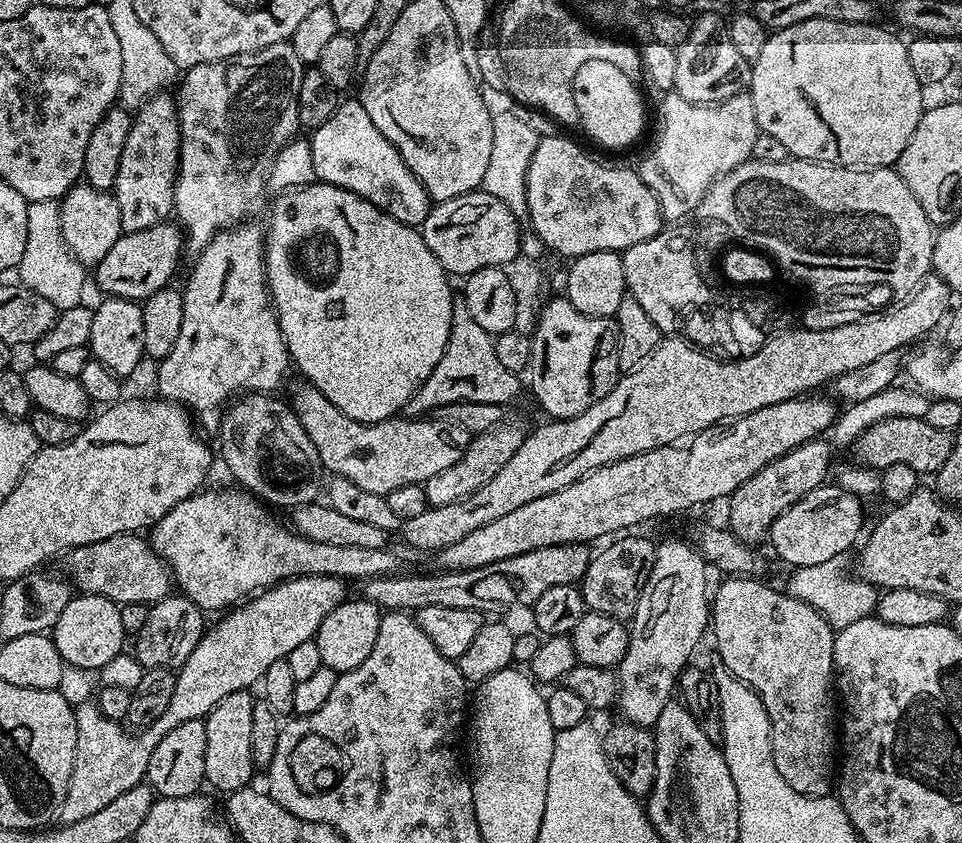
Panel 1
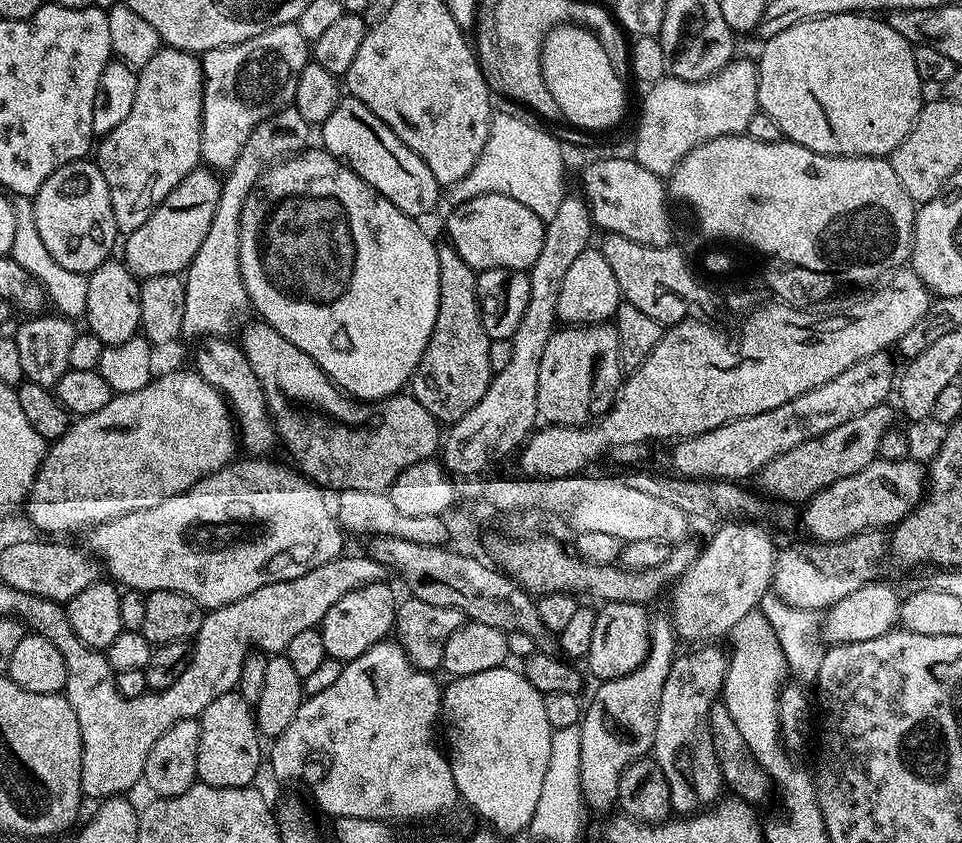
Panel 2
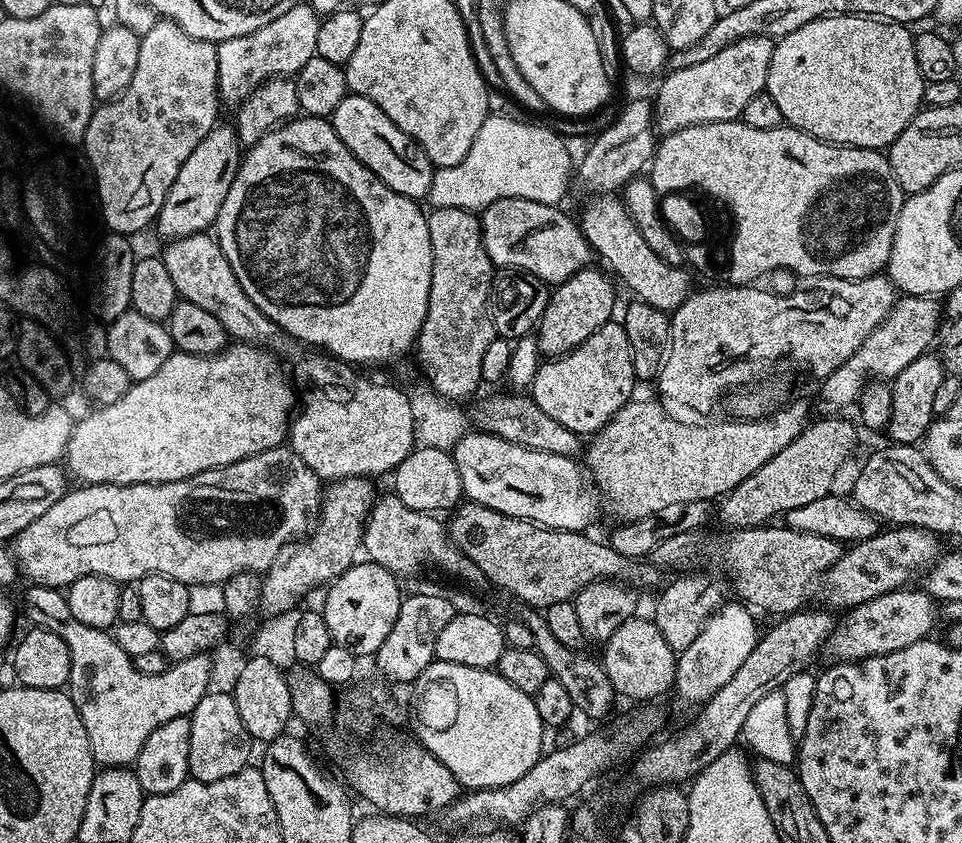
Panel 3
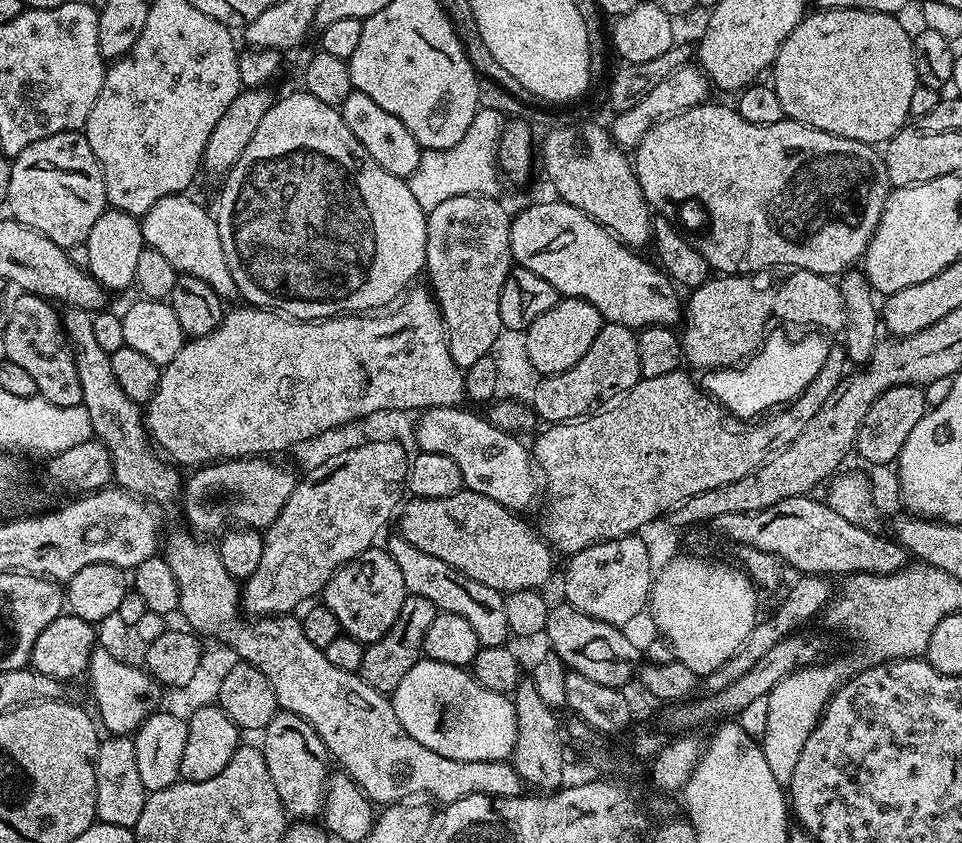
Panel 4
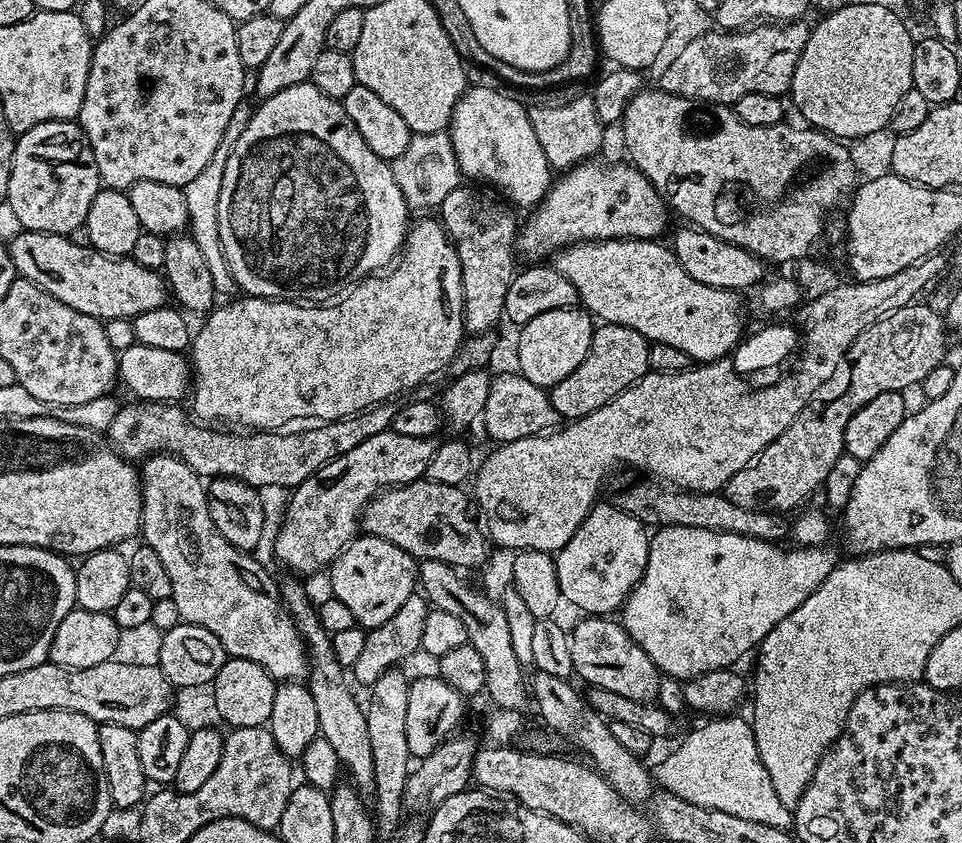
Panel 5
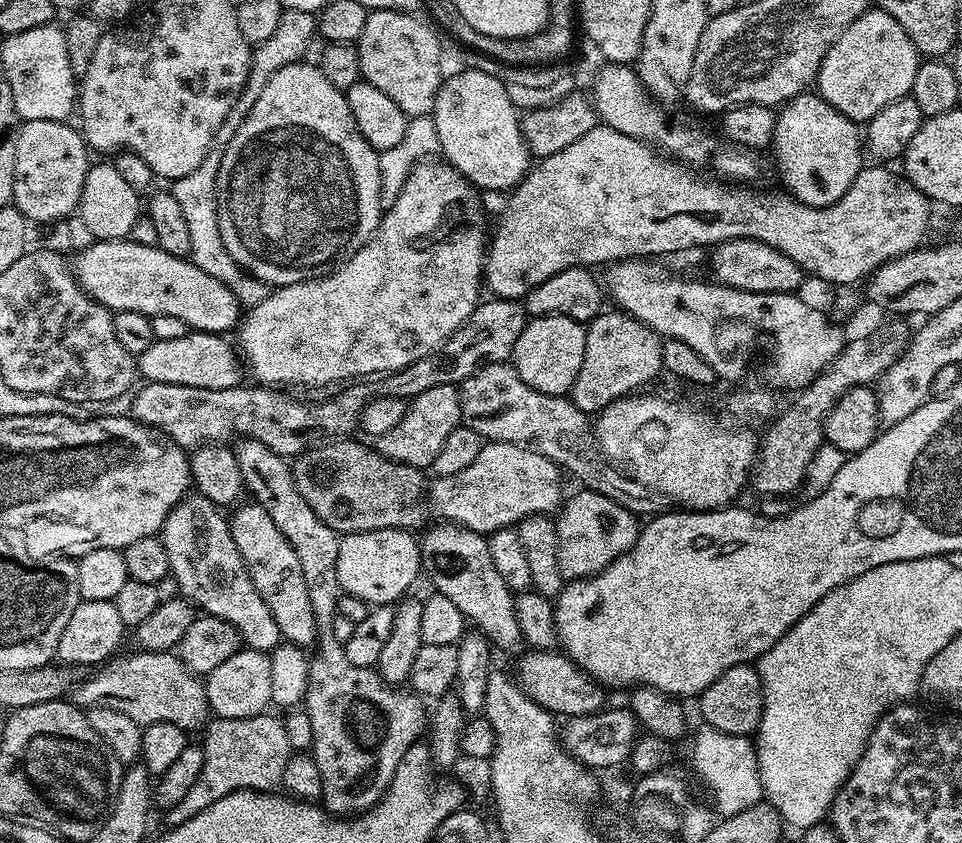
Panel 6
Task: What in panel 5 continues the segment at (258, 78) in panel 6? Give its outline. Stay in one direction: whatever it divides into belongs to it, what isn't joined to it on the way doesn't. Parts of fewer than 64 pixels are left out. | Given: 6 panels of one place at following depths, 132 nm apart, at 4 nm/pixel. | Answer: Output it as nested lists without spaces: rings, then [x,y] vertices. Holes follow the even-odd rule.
[[[241,102],[234,110],[234,118],[226,125],[226,130],[222,134],[222,142],[218,142],[218,147],[214,149],[214,155],[210,162],[190,182],[182,185],[184,197],[186,198],[186,214],[188,215],[188,227],[191,238],[198,242],[198,250],[208,263],[210,274],[214,281],[217,293],[235,293],[237,291],[236,279],[232,277],[230,266],[226,262],[226,254],[222,250],[222,242],[218,234],[218,198],[222,195],[222,177],[226,174],[226,162],[230,162],[230,154],[234,154],[234,146],[238,143],[238,138],[242,138],[242,130],[246,130],[246,122],[252,117],[253,109],[247,108],[247,103]]]

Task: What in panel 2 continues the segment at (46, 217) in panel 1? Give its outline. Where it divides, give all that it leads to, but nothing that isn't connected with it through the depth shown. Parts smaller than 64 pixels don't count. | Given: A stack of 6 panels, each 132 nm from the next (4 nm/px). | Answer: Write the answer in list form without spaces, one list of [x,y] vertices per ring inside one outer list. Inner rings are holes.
[[[12,196],[12,209],[14,210],[14,246],[11,250],[11,257],[26,274],[30,274],[44,288],[44,295],[47,303],[53,304],[59,315],[69,318],[83,317],[86,310],[86,294],[88,293],[88,276],[83,272],[65,270],[58,266],[54,258],[46,251],[42,242],[42,234],[38,234],[38,222],[34,222],[34,206],[30,196]]]

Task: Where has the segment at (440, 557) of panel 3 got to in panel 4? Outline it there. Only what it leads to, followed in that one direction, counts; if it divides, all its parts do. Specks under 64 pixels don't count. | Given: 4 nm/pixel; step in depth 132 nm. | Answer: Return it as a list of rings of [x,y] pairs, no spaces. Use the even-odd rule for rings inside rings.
[[[393,534],[386,544],[386,551],[390,554],[390,558],[394,558],[394,566],[402,573],[402,582],[411,595],[430,598],[430,602],[434,602],[439,611],[466,618],[466,622],[474,626],[474,634],[478,634],[483,647],[509,643],[506,602],[498,590],[490,590],[490,586],[482,586],[482,582],[466,578],[466,574],[454,570],[454,566],[446,566],[442,558],[422,554],[418,546],[410,546],[410,542],[402,535]]]

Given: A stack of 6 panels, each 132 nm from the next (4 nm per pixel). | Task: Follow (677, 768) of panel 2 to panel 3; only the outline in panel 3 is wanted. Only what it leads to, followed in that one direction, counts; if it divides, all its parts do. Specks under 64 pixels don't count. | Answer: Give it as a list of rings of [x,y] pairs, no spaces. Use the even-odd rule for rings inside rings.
[[[723,603],[705,622],[698,636],[688,642],[684,651],[679,653],[674,692],[688,704],[703,706],[711,696],[718,694],[718,690],[722,690],[722,686],[726,686],[726,682],[734,678],[738,666],[746,662],[750,650],[754,650],[758,639],[756,620],[751,616],[753,613],[743,603],[735,603]]]

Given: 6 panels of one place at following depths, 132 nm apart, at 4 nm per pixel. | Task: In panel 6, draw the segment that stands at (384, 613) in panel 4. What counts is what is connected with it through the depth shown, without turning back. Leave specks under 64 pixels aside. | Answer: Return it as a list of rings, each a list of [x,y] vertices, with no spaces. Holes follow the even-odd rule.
[[[387,528],[340,536],[338,582],[345,596],[362,598],[369,606],[395,605],[409,595],[408,587],[421,576],[420,541],[409,529]]]

